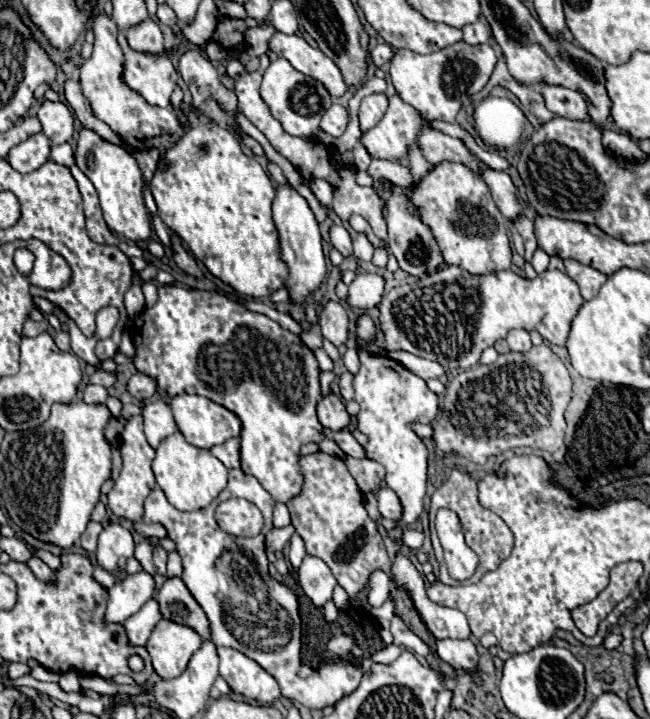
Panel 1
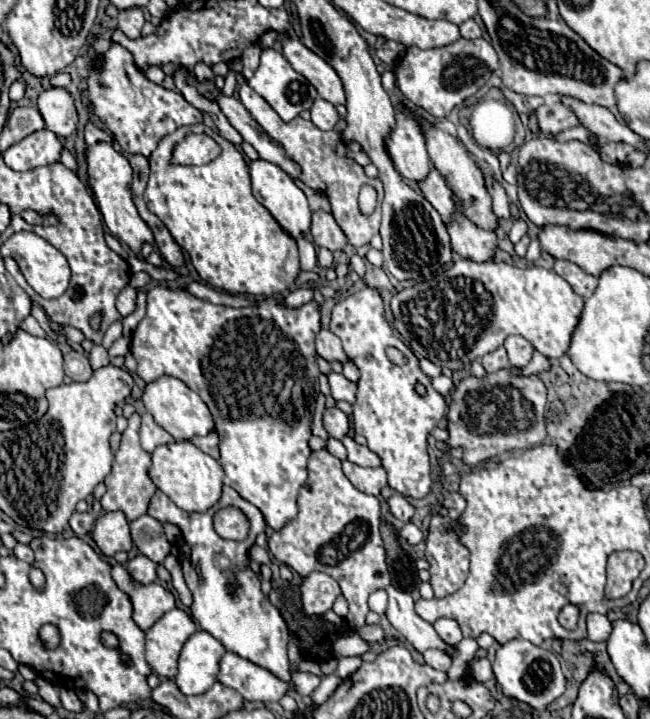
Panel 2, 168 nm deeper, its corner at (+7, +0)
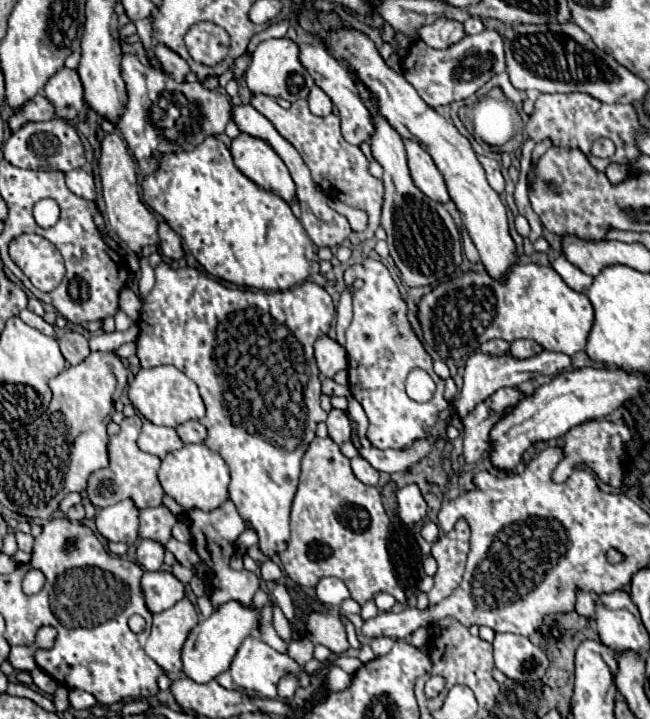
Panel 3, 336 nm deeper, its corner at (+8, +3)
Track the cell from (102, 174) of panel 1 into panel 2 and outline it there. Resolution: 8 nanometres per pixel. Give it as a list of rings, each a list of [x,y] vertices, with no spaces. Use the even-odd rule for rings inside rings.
[[[97,142],[95,146],[87,148],[87,172],[91,178],[91,188],[97,198],[97,206],[103,214],[103,220],[105,220],[109,232],[115,238],[119,238],[121,242],[125,242],[135,254],[141,252],[141,246],[145,242],[155,244],[151,228],[141,220],[141,216],[137,214],[137,208],[133,204],[131,166],[129,166],[127,158],[121,152],[117,152],[109,142]]]

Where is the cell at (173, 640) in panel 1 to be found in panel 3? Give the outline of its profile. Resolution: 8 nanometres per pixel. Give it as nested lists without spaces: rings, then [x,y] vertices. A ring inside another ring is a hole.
[[[182,599],[174,607],[154,615],[152,633],[144,649],[148,657],[152,657],[172,677],[182,673],[180,651],[190,629],[196,623],[198,613],[194,609],[194,603],[188,599]]]

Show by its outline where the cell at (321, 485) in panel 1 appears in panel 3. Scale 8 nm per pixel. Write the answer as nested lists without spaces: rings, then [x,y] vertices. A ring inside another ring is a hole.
[[[316,437],[302,457],[302,475],[292,503],[290,525],[292,535],[278,557],[288,577],[298,585],[316,587],[322,577],[332,575],[344,581],[350,597],[360,605],[382,591],[390,593],[402,605],[408,603],[406,593],[394,577],[386,549],[388,515],[382,505],[382,495],[376,487],[364,485],[354,477],[350,459],[342,455],[330,437]]]

